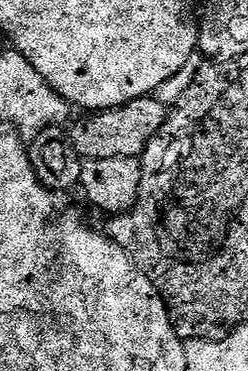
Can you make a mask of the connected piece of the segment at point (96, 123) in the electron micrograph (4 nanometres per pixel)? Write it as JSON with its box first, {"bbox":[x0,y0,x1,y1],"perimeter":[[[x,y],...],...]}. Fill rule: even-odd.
{"bbox":[69,96,168,160],"perimeter":[[[155,96],[135,99],[111,111],[92,113],[69,130],[72,151],[83,160],[141,157],[167,121],[168,109]]]}

